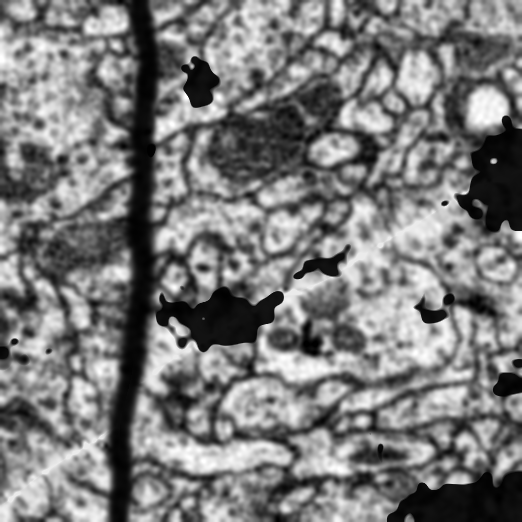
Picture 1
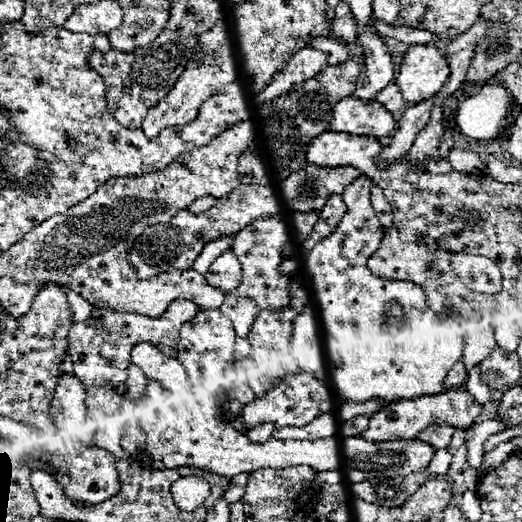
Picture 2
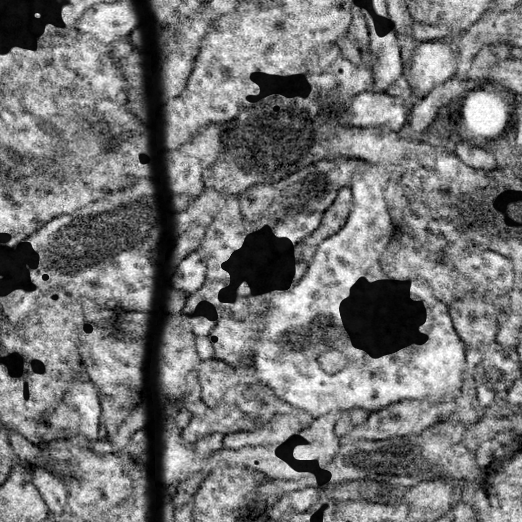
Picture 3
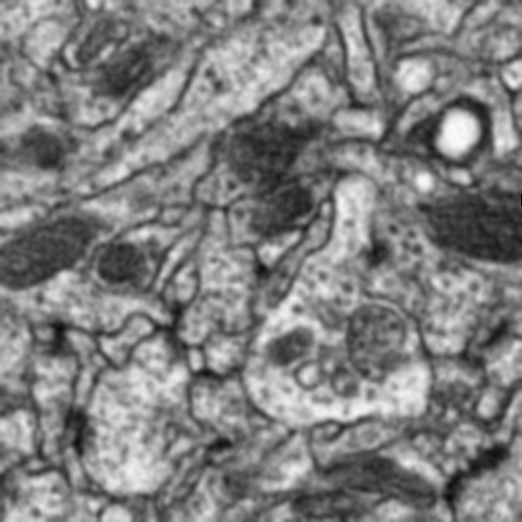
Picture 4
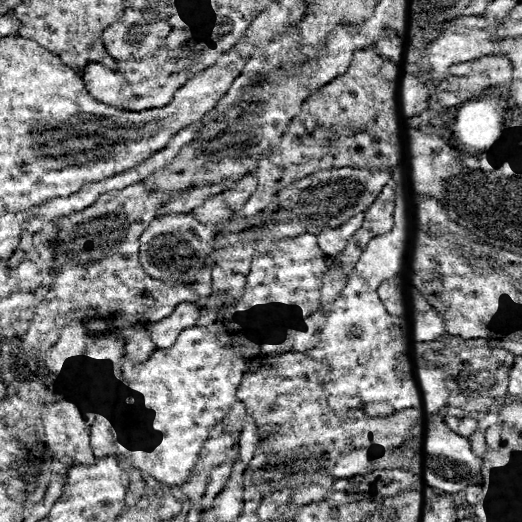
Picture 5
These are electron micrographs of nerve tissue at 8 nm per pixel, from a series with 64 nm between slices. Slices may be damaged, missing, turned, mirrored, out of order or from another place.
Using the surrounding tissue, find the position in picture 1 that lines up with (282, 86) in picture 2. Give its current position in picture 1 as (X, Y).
(290, 84)

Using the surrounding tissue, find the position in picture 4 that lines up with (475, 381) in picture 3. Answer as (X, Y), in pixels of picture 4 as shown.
(443, 397)

